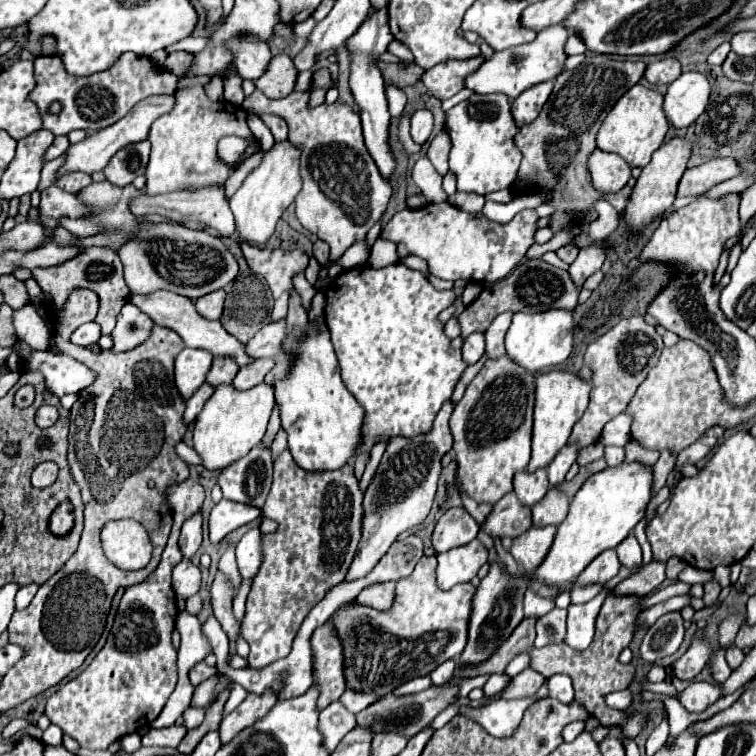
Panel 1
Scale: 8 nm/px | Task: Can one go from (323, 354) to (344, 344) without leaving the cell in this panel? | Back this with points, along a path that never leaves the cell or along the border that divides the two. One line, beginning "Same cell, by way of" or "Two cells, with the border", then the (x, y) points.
Two cells, with the border (322, 322), (329, 328), (331, 343), (341, 368), (343, 381), (365, 410), (362, 424)

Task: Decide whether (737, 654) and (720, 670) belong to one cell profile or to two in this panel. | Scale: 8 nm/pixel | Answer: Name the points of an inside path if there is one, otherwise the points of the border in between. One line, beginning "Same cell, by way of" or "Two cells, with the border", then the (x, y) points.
Two cells, with the border (726, 650), (725, 658), (728, 665), (733, 671)

